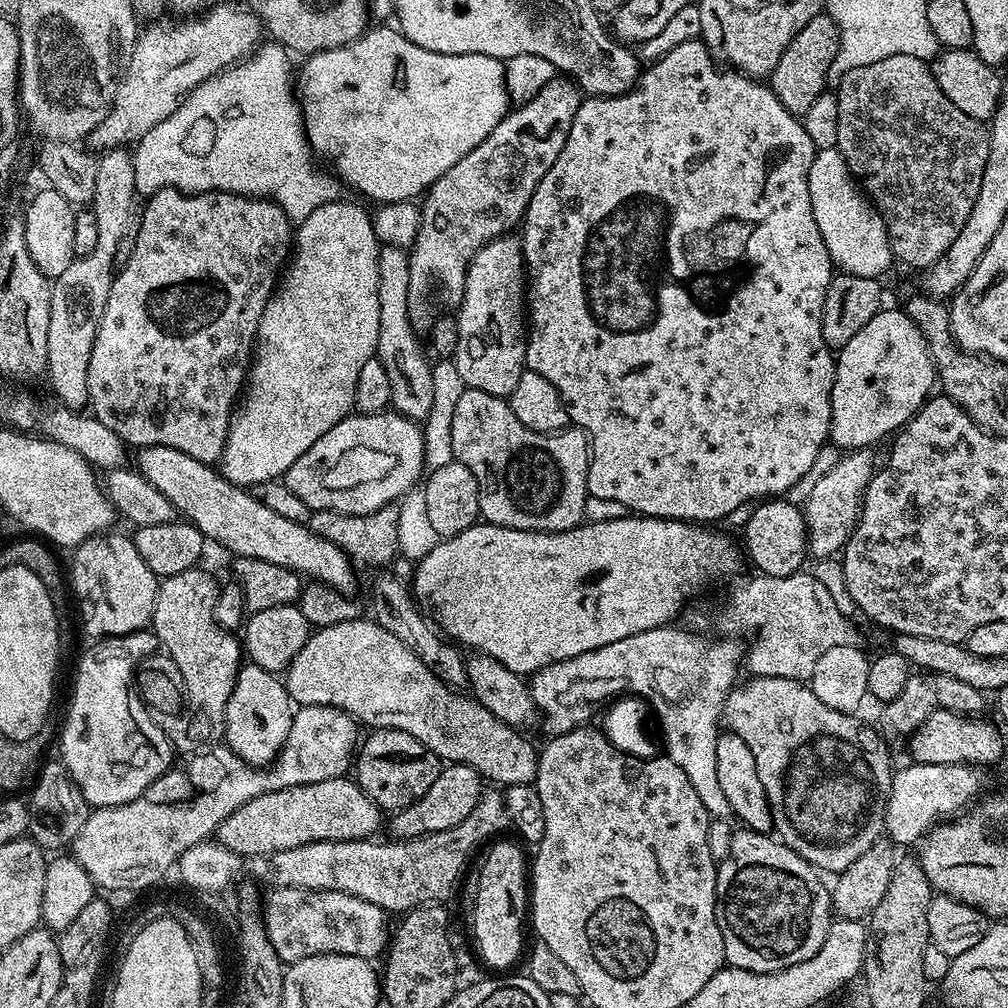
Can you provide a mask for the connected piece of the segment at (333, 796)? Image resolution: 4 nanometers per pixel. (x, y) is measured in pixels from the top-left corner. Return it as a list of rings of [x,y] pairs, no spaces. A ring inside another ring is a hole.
[[[339,776],[326,782],[258,794],[258,798],[250,798],[250,802],[238,806],[230,818],[222,821],[214,836],[226,850],[251,858],[278,850],[294,850],[294,846],[306,846],[310,842],[366,840],[377,835],[380,816],[381,808],[356,785],[355,779]]]

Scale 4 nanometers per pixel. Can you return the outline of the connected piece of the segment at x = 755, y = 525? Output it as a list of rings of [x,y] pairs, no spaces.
[[[768,498],[760,502],[742,529],[742,548],[752,559],[757,573],[766,576],[789,576],[805,567],[804,556],[808,552],[808,527],[804,525],[804,513],[784,498]]]

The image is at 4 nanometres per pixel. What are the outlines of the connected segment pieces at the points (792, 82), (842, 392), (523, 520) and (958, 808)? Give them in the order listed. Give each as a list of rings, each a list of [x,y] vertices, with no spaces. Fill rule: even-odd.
[[[821,14],[810,18],[810,22],[794,34],[790,46],[782,50],[782,58],[778,58],[778,66],[774,66],[770,77],[770,87],[792,116],[807,117],[807,112],[819,102],[824,88],[829,87],[828,71],[838,54],[839,45],[838,26],[827,14]]]
[[[885,307],[878,314],[874,314],[874,318],[870,318],[870,322],[866,322],[866,326],[862,326],[862,330],[858,330],[858,334],[854,334],[854,338],[850,338],[850,342],[846,342],[846,346],[839,349],[835,362],[830,440],[841,450],[876,446],[883,436],[888,438],[899,432],[924,405],[924,401],[929,399],[933,391],[932,384],[934,388],[938,380],[932,354],[922,330],[916,325],[916,321],[899,307]]]
[[[465,387],[454,409],[451,441],[455,460],[478,482],[480,514],[487,523],[527,532],[565,532],[585,523],[590,445],[582,429],[569,426],[555,434],[535,432],[518,422],[505,397]]]
[[[908,762],[905,768],[897,767],[892,773],[888,805],[884,811],[884,832],[887,839],[896,846],[915,845],[931,828],[965,811],[981,795],[984,772],[983,767],[975,764]]]

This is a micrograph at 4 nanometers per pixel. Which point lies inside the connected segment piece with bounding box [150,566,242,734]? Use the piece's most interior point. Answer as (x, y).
(209, 657)

